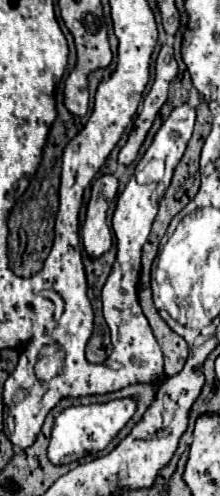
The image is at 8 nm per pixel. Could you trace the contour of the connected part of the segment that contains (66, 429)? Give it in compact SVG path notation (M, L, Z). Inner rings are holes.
M133 398L113 400L113 402L107 402L107 404L71 406L71 408L63 410L55 418L51 440L49 440L49 446L47 446L47 458L53 464L69 464L69 462L81 460L87 454L101 452L113 440L113 436L131 420L133 412L135 412Z

